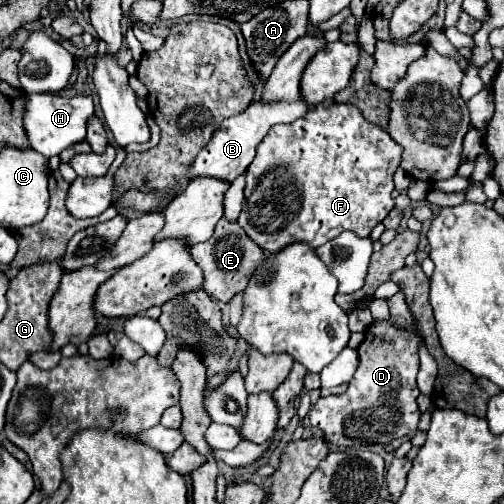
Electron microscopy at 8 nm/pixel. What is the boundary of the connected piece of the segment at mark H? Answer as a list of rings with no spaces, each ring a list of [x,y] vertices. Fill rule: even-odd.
[[[30,94],[24,114],[24,128],[32,148],[46,158],[58,156],[62,150],[86,140],[88,120],[94,116],[92,96],[60,96],[60,94]]]

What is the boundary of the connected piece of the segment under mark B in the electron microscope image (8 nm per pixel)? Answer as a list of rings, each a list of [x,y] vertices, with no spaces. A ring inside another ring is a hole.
[[[264,98],[254,100],[242,114],[222,122],[222,126],[218,128],[218,134],[214,134],[214,138],[208,142],[208,146],[204,150],[200,150],[198,158],[194,160],[194,164],[190,168],[190,176],[192,178],[194,176],[214,176],[214,178],[222,178],[222,180],[232,182],[252,164],[256,146],[270,132],[272,126],[290,124],[296,118],[300,118],[302,114],[306,114],[308,110],[310,110],[310,104],[304,98],[300,98],[296,102],[284,102],[284,100],[266,102]]]

